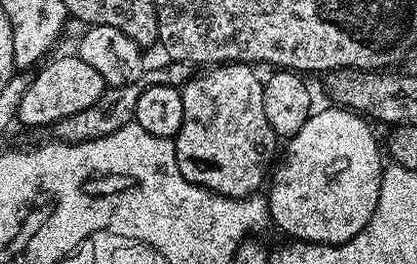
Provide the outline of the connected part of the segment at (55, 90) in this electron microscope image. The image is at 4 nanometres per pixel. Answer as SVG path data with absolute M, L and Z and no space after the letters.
M75 55L55 57L45 60L35 70L36 78L33 76L29 80L26 95L22 95L22 103L18 103L16 116L19 124L51 127L58 123L58 119L66 119L77 111L90 107L90 103L98 103L98 99L104 94L104 80L102 75L98 75L98 71L94 71L94 67L82 63L82 59Z

